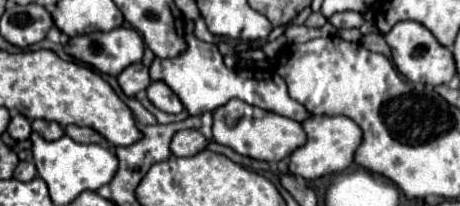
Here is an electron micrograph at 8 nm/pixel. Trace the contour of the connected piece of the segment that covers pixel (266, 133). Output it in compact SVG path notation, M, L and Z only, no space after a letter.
M230 100L222 108L214 112L214 126L212 126L214 142L232 148L240 156L248 156L262 162L280 162L286 156L290 156L296 148L306 144L306 132L300 122L294 122L290 118L272 114L262 108L248 106L240 100Z

